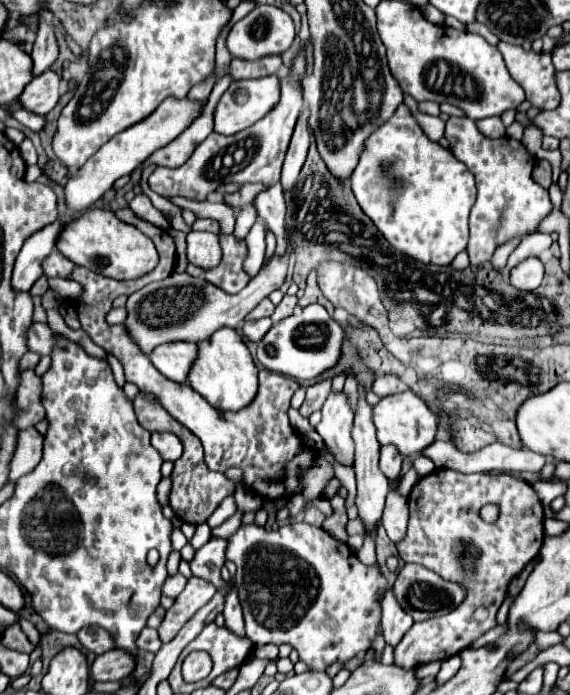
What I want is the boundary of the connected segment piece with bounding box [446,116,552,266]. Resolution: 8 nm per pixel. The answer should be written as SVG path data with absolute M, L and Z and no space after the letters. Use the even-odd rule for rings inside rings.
M454 116L446 122L446 138L454 156L464 162L476 178L478 200L470 212L472 226L466 252L470 256L470 266L480 266L492 258L500 244L516 236L524 238L536 234L540 222L552 212L552 202L548 190L532 180L534 158L526 152L522 142L510 136L488 138L476 128L474 120Z

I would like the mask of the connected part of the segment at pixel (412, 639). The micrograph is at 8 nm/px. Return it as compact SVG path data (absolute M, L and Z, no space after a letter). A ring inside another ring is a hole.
M436 470L430 476L420 478L420 482L412 488L408 496L410 506L410 522L408 534L398 544L400 558L404 562L418 562L432 572L442 572L444 576L454 576L454 580L466 584L470 588L466 602L462 602L448 616L430 618L424 622L414 622L414 626L404 634L400 644L394 648L394 664L398 668L414 668L434 660L446 660L464 648L470 648L474 640L482 634L498 626L496 614L508 594L508 584L512 584L512 576L518 576L540 552L544 538L544 512L542 504L536 498L536 492L530 484L512 478L512 476L488 476L488 474L460 474L454 470ZM484 504L498 504L500 516L494 524L486 524L480 520L478 510Z

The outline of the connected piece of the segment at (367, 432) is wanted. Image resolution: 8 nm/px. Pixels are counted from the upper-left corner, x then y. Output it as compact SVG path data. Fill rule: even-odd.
M360 384L358 386L358 406L356 406L356 416L354 416L354 428L352 428L352 438L356 442L356 460L354 460L354 468L356 468L356 478L358 478L358 496L356 496L356 506L360 512L360 518L364 520L366 532L370 532L384 510L384 500L388 494L388 478L380 472L378 468L378 456L380 456L380 442L376 440L376 428L372 424L372 406L366 402L366 390Z

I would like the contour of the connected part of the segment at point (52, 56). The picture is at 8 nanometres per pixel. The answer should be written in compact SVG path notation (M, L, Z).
M40 6L40 12L38 12L38 32L36 32L34 50L30 56L34 60L34 76L46 72L54 64L54 60L58 58L58 42L56 42L56 34L54 34L54 16L44 6Z

